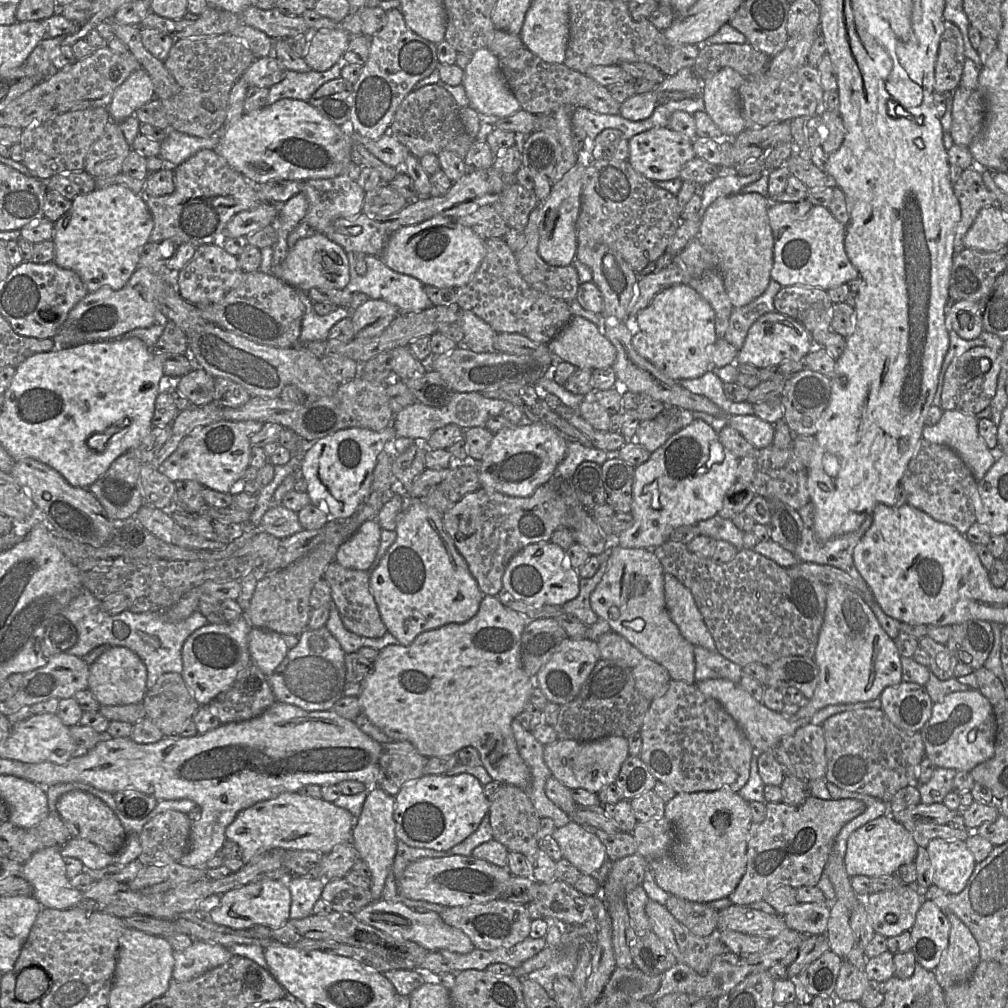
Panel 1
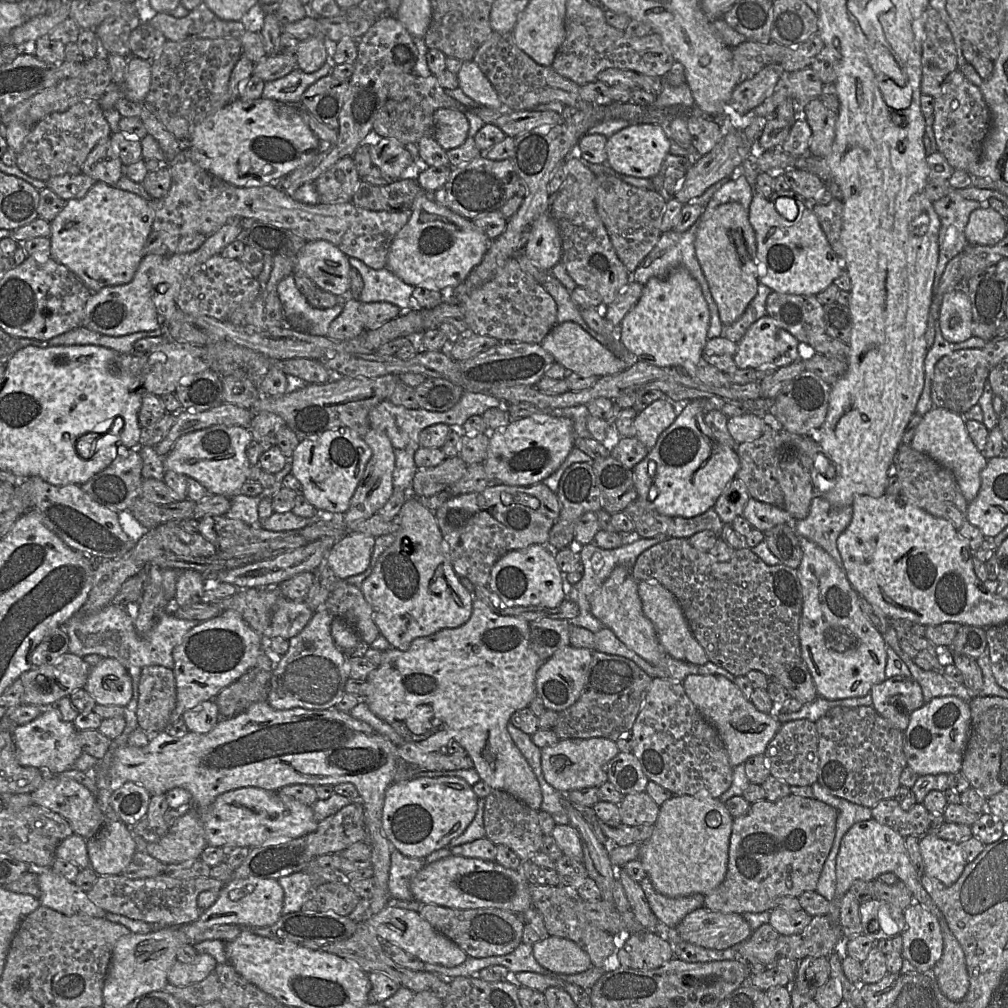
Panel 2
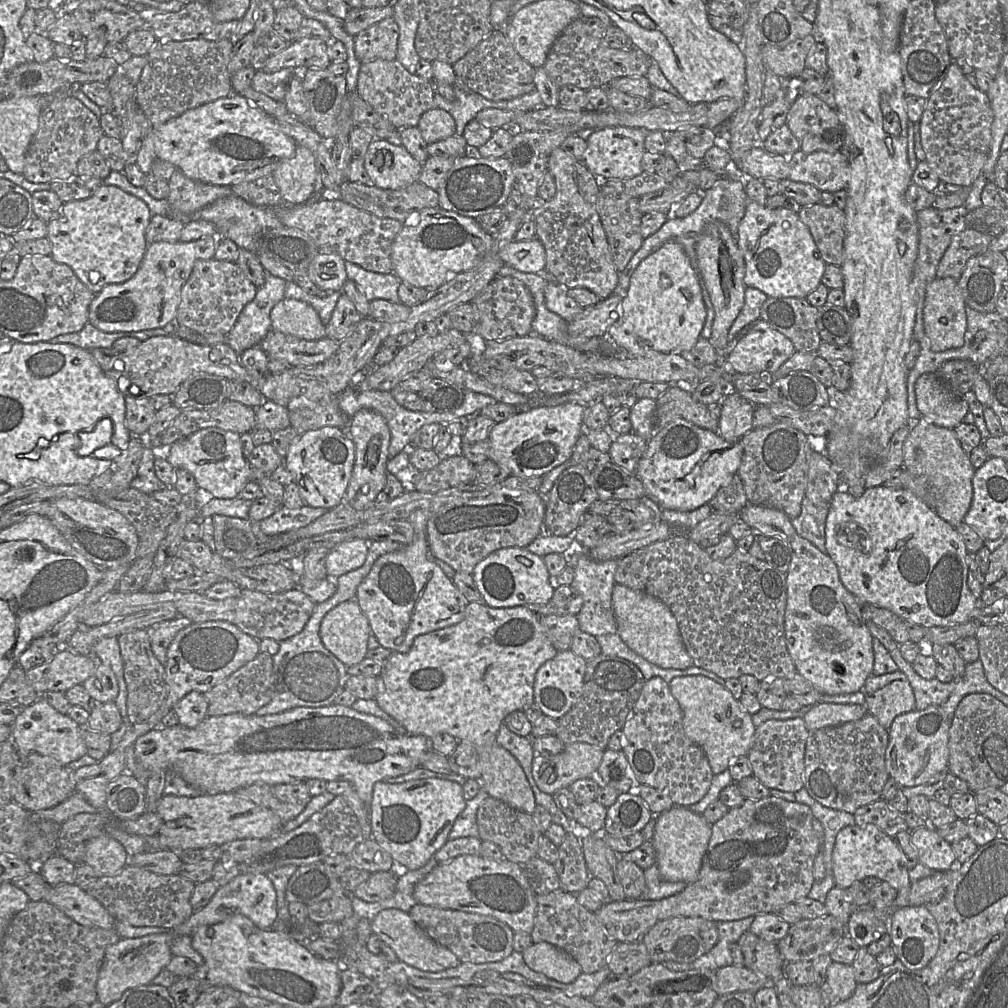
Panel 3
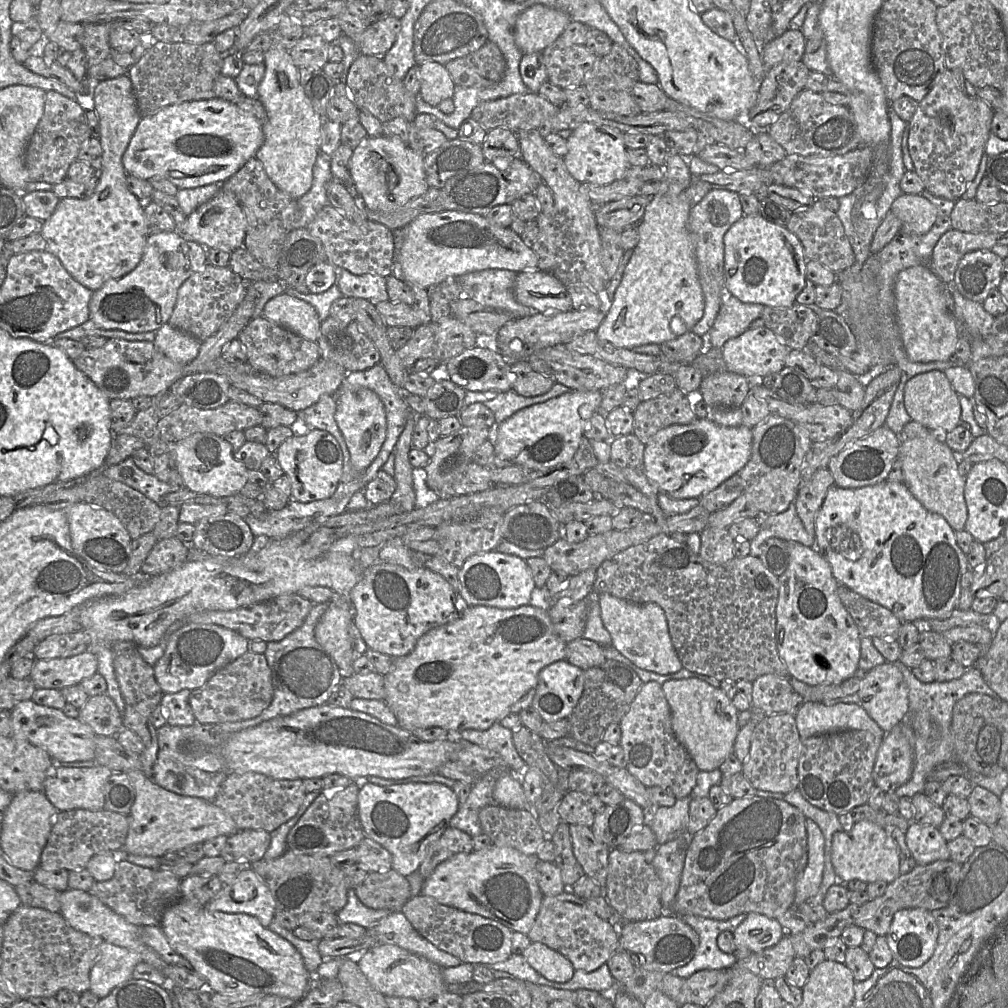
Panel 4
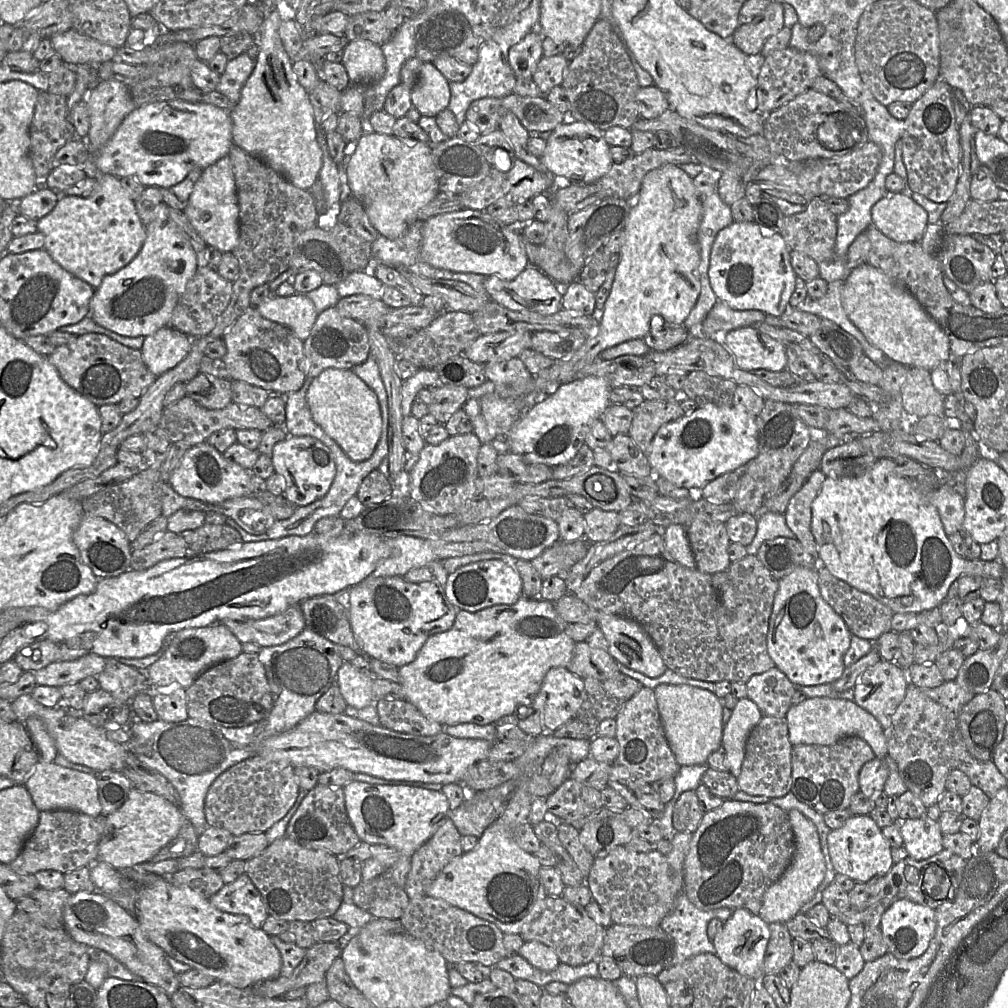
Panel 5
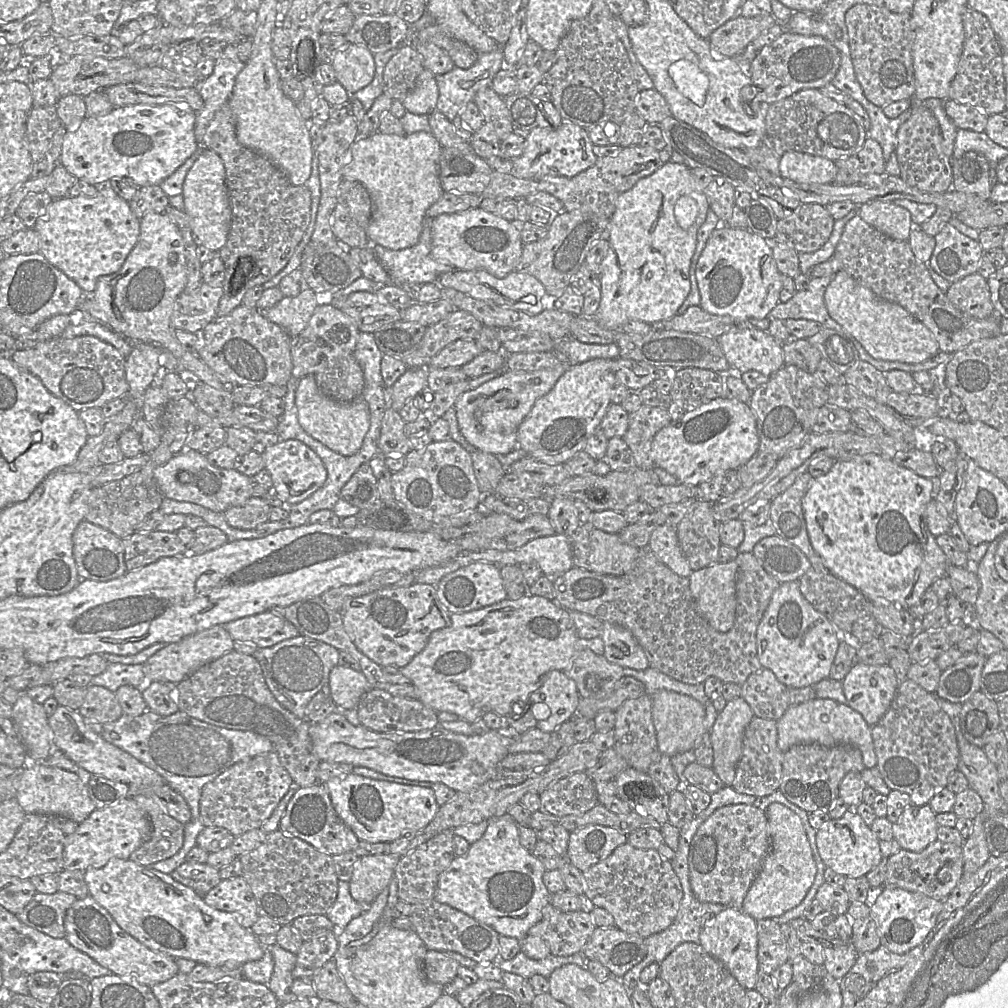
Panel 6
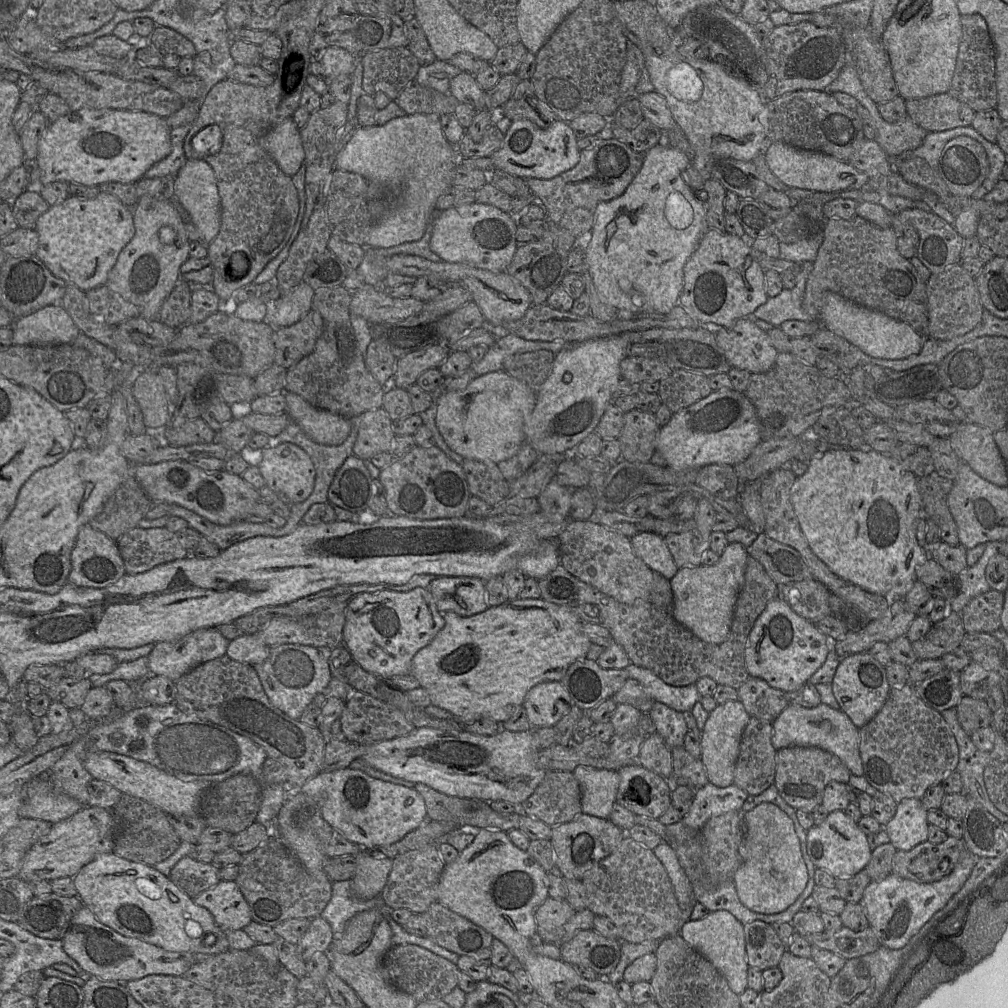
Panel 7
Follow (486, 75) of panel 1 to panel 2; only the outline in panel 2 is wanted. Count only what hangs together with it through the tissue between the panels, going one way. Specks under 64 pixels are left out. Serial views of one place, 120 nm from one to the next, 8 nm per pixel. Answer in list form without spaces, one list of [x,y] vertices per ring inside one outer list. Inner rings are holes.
[[[473,60],[464,61],[456,74],[459,87],[479,105],[504,111],[504,106],[491,82]]]

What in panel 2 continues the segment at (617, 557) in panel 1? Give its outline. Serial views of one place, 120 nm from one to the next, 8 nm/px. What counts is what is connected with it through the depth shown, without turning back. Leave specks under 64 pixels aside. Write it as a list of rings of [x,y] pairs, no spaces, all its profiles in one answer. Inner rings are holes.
[[[628,566],[616,567],[602,586],[593,594],[591,600],[592,614],[631,650],[652,665],[661,665],[661,661],[669,656],[662,648],[654,625],[644,615],[642,602],[638,593],[637,581]]]

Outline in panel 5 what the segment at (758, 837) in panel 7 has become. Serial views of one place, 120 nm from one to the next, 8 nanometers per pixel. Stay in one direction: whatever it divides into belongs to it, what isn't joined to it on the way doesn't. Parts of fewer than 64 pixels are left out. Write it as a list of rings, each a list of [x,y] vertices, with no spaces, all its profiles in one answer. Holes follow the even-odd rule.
[[[790,810],[787,813],[794,834],[795,851],[784,874],[763,896],[758,915],[767,924],[785,923],[797,915],[800,908],[812,899],[825,876],[825,859],[815,825],[797,810]]]

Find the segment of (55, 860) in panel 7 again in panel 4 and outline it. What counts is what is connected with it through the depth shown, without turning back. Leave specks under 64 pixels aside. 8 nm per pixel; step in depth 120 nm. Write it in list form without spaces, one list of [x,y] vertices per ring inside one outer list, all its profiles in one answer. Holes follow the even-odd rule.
[[[142,770],[127,772],[135,788],[135,801],[128,815],[129,830],[123,851],[140,856],[163,857],[192,844],[204,843],[220,835],[240,831],[233,819],[213,801],[183,796],[156,784]]]

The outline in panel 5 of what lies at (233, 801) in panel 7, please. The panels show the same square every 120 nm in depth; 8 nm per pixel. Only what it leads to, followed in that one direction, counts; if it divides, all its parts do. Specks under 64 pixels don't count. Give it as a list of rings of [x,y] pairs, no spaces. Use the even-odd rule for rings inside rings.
[[[258,755],[243,760],[220,774],[207,791],[204,813],[209,827],[227,830],[232,836],[265,833],[295,804],[300,787],[294,766],[279,765]]]

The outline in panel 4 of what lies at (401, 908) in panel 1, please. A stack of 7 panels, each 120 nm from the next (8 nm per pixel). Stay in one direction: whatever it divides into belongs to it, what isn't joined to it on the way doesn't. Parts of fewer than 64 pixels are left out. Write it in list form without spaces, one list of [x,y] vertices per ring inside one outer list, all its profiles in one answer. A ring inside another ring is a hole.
[[[402,912],[389,914],[372,928],[379,944],[397,945],[441,968],[454,967],[462,963],[457,957],[438,949],[422,937]]]

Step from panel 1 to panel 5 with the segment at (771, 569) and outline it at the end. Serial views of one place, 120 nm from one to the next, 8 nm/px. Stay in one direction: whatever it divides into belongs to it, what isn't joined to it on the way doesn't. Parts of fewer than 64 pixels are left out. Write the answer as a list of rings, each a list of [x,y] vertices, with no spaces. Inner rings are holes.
[[[658,531],[650,539],[643,541],[636,546],[616,554],[594,567],[588,576],[584,579],[575,596],[598,612],[616,615],[622,618],[637,622],[648,634],[656,648],[658,649],[667,669],[686,678],[697,679],[706,682],[716,683],[722,680],[728,682],[746,683],[753,675],[764,673],[775,668],[775,663],[767,651],[767,633],[769,628],[769,619],[772,612],[773,601],[778,589],[779,581],[775,579],[770,572],[762,565],[756,555],[746,555],[743,559],[730,563],[726,570],[729,579],[735,590],[736,609],[729,612],[722,605],[717,591],[712,585],[710,574],[702,573],[695,569],[689,569],[679,564],[667,551],[662,533]]]

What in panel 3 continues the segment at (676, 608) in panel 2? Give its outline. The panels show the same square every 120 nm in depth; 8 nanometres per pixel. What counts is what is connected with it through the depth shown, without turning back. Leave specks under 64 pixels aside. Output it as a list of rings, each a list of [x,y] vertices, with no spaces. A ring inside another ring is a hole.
[[[616,584],[612,592],[612,608],[617,633],[639,656],[663,669],[685,670],[693,666],[692,658],[683,644],[677,620],[662,601],[643,592]]]

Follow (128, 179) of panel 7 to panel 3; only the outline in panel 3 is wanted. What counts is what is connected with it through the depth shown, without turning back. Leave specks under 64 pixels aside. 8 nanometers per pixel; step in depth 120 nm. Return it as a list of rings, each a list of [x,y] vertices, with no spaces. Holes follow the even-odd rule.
[[[231,93],[229,96],[189,109],[158,127],[152,127],[141,141],[135,164],[147,175],[151,173],[155,159],[161,159],[172,163],[190,179],[207,184],[232,186],[272,175],[279,161],[294,156],[296,147],[295,141],[280,129],[275,118],[240,94]]]

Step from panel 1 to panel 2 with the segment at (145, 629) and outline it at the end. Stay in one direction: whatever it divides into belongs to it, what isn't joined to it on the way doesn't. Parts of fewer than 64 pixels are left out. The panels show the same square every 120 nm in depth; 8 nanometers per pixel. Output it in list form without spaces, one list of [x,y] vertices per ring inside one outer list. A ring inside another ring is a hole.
[[[110,603],[91,615],[79,615],[76,613],[65,624],[65,630],[69,636],[69,652],[82,658],[88,654],[98,654],[102,658],[114,658],[127,669],[132,678],[133,696],[125,707],[125,729],[122,734],[112,740],[105,757],[92,770],[95,776],[100,776],[102,772],[106,773],[111,763],[113,751],[127,745],[130,734],[138,727],[136,710],[142,669],[146,666],[159,665],[173,670],[173,649],[181,643],[190,629],[201,622],[193,619],[178,618],[166,611],[160,616],[156,625],[147,635],[140,636],[135,630],[134,620],[135,610],[133,607]]]

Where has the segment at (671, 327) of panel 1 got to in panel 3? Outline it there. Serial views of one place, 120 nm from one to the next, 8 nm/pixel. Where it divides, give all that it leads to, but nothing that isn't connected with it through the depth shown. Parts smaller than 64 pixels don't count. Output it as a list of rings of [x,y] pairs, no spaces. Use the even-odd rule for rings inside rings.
[[[668,241],[640,262],[607,338],[625,355],[642,357],[690,350],[701,337],[707,315],[699,274],[682,246]]]

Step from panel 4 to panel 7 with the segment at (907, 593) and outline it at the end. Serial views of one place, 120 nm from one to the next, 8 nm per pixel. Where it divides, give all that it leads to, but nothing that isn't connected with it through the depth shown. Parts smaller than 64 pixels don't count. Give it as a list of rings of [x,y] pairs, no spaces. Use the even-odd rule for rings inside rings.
[[[830,447],[812,458],[808,462],[807,471],[797,477],[791,489],[791,503],[799,521],[800,528],[812,552],[823,561],[838,577],[860,586],[862,589],[892,600],[904,598],[913,586],[916,567],[930,559],[919,545],[916,538],[916,523],[923,516],[921,495],[917,486],[917,479],[912,472],[904,469],[895,459],[874,450]]]

